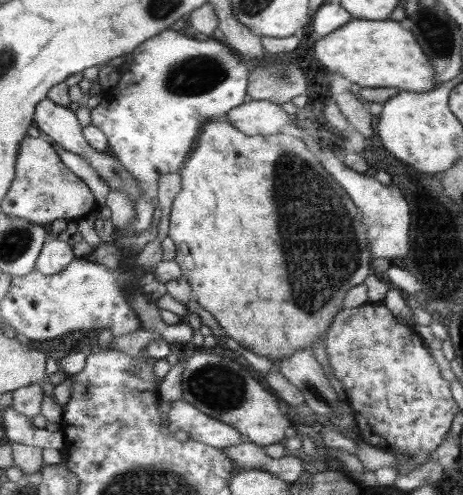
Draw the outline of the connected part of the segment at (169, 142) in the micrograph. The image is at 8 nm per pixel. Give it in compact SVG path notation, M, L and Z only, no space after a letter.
M163 30L158 36L145 40L136 47L131 56L132 63L122 64L122 76L118 84L104 91L102 102L91 110L91 125L104 133L112 156L128 169L128 173L132 173L141 190L139 199L133 204L135 217L127 224L127 228L113 232L114 246L118 246L120 234L138 236L150 226L154 209L159 206L158 177L180 171L202 126L211 120L223 119L232 108L237 108L248 100L249 67L239 54L221 40L207 37L197 39L184 32Z

